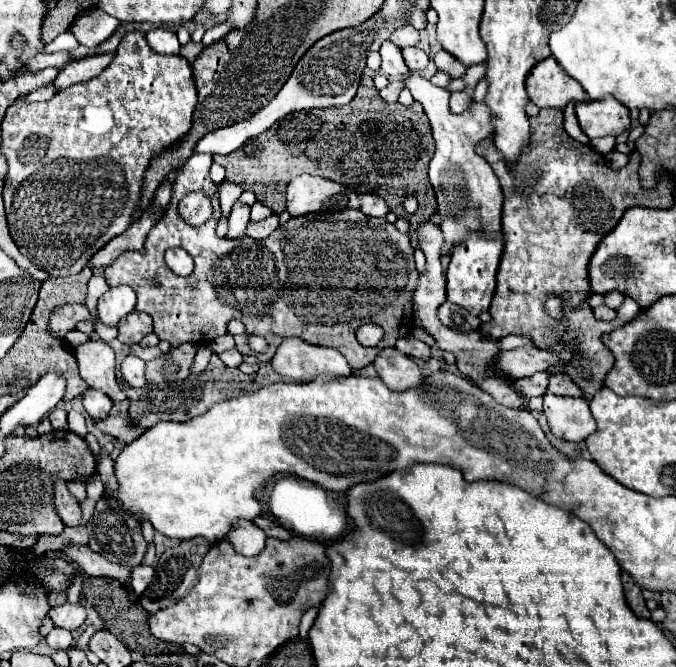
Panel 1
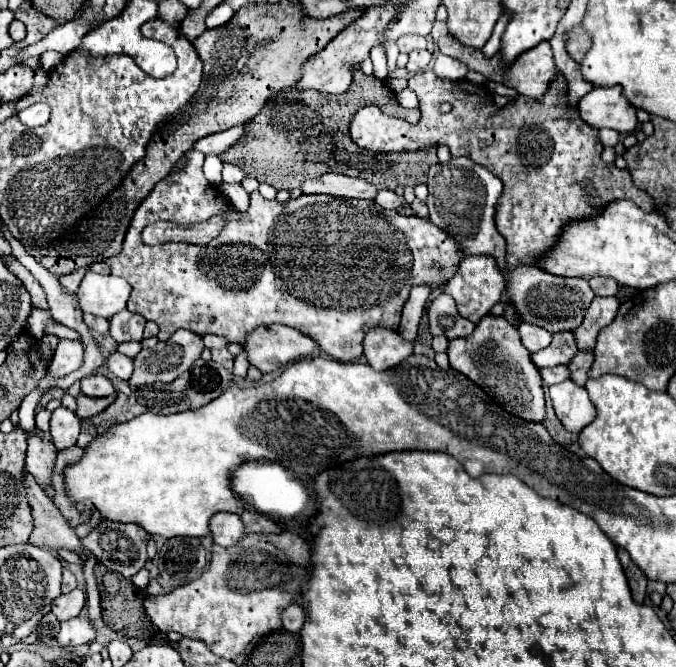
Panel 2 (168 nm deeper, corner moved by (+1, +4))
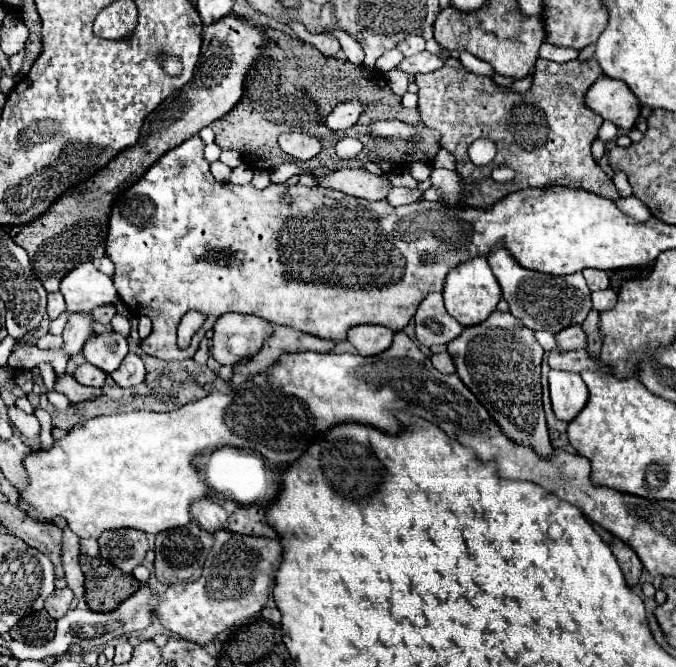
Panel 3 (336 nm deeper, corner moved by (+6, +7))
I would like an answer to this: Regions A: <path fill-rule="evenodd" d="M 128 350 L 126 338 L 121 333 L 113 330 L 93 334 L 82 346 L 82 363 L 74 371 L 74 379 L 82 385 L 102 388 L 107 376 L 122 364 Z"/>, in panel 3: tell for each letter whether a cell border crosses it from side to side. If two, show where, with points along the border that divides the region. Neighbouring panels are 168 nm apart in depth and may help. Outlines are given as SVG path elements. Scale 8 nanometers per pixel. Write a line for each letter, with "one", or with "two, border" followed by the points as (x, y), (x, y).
A: two, border (82, 361), (84, 360), (98, 366), (107, 375)

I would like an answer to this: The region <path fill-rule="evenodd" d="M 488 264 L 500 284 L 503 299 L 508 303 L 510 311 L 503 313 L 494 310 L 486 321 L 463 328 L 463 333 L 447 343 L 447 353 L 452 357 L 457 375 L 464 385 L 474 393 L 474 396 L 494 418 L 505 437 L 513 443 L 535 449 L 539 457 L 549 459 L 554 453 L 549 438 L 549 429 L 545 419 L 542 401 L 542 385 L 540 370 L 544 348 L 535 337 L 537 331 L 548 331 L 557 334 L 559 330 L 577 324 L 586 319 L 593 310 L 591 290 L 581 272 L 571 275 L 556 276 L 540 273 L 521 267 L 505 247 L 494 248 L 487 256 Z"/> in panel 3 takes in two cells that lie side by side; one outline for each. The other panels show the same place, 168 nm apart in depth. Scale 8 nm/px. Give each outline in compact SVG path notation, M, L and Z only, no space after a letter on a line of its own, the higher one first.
M505 247L494 248L487 256L488 264L500 284L509 306L509 313L522 321L526 328L557 334L559 330L586 319L593 310L591 290L581 272L556 276L521 267Z
M494 310L486 321L463 328L463 333L447 343L447 353L452 357L457 375L464 385L474 393L474 396L487 409L490 417L494 418L505 437L513 443L535 449L539 457L549 459L554 453L549 438L549 429L545 419L542 401L542 385L540 370L544 348L535 337L535 331L526 328L517 317L511 313Z

